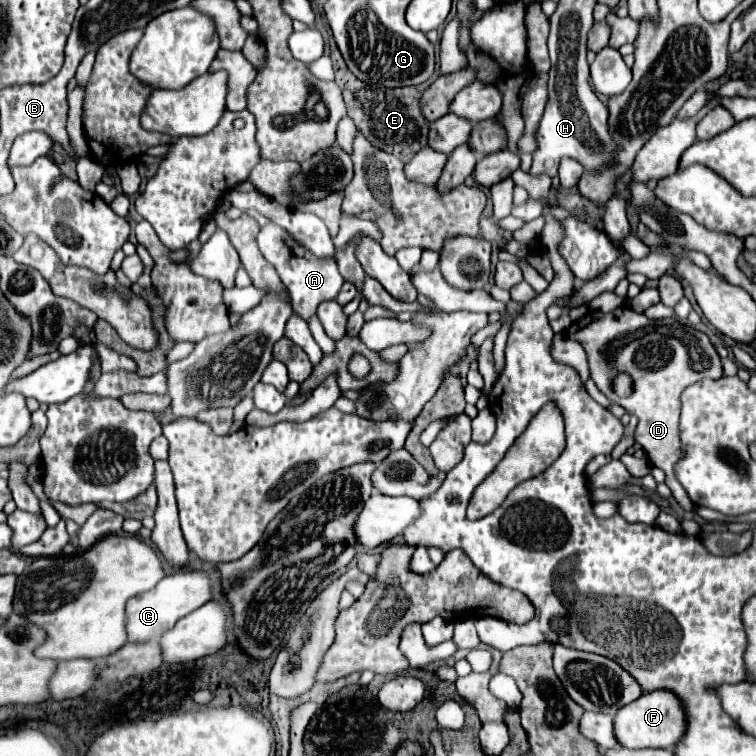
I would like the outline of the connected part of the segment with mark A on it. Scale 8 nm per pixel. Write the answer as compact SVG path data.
M266 225L264 229L260 229L256 241L258 241L258 249L264 255L264 259L276 267L282 283L288 287L288 293L292 297L292 309L302 319L310 321L316 315L316 309L322 301L336 299L336 295L342 289L344 279L338 273L336 261L332 257L326 257L326 259L316 257L308 247L300 245L286 229L278 225Z

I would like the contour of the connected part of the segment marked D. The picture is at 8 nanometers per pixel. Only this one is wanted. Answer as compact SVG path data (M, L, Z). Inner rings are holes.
M622 305L610 313L590 311L584 323L572 323L568 327L568 337L586 349L590 377L594 379L596 387L612 403L622 405L630 415L638 417L638 429L634 435L636 443L646 451L650 463L666 473L666 485L670 487L674 499L686 511L692 511L694 503L674 475L674 467L682 457L680 393L690 383L722 377L720 355L712 347L710 339L702 331L696 331L674 319L652 321L644 313L632 311L628 305ZM680 339L688 339L688 347ZM618 373L628 373L632 377L634 389L628 397L620 397L612 389L612 379Z

